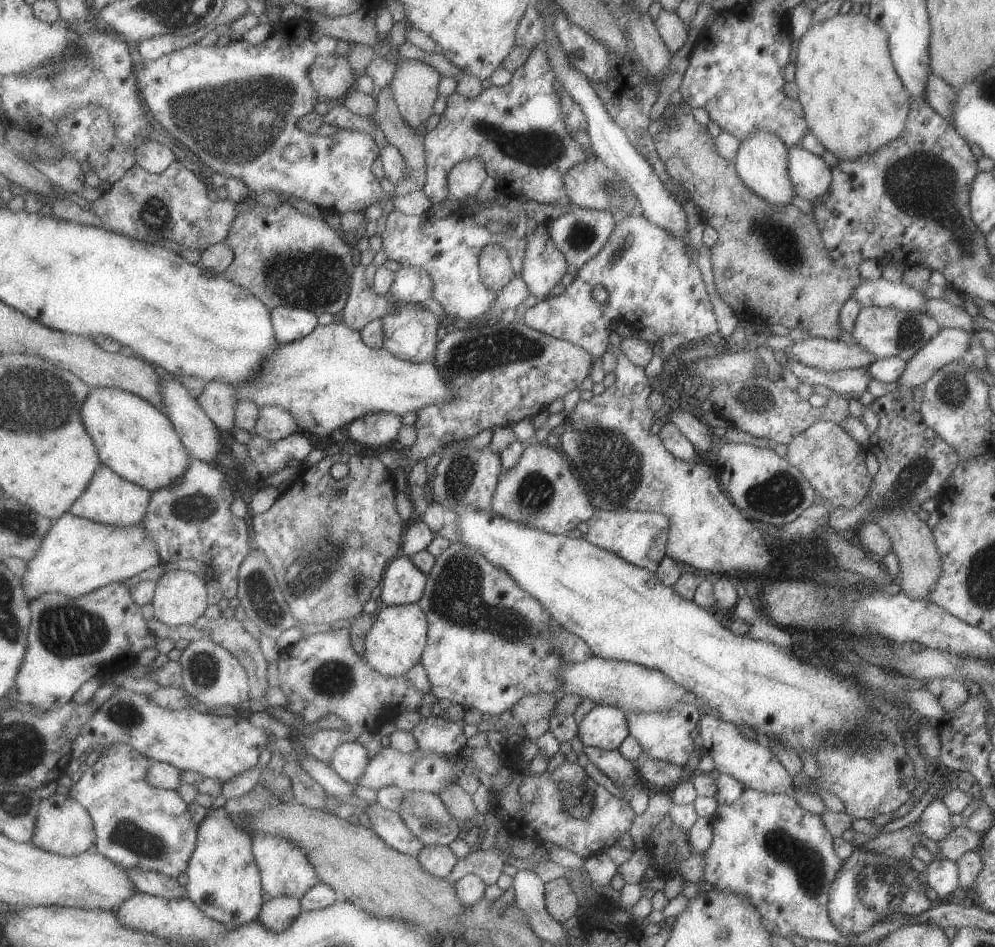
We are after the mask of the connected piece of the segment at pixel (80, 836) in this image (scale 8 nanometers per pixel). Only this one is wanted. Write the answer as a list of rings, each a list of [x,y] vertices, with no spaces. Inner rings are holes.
[[[55,793],[41,800],[37,818],[37,830],[34,832],[32,844],[60,856],[76,856],[96,849],[97,834],[93,818],[87,808],[75,798],[67,794]]]

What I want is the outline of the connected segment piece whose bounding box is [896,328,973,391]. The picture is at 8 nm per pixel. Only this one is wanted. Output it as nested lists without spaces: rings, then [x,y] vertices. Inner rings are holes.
[[[961,328],[940,329],[917,354],[906,362],[905,370],[897,382],[896,390],[922,387],[939,368],[961,360],[969,350],[969,338],[973,332]]]

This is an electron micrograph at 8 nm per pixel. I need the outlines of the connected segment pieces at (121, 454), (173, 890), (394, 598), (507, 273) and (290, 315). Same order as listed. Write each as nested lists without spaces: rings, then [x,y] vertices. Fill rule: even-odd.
[[[93,388],[82,416],[104,465],[151,493],[177,482],[191,466],[190,453],[169,416],[137,394],[119,388]]]
[[[127,868],[127,874],[133,880],[138,893],[146,893],[147,895],[154,895],[155,897],[165,899],[187,897],[186,886],[181,886],[179,880],[161,874],[161,872],[141,870],[141,868]]]
[[[402,553],[388,565],[380,598],[387,607],[419,603],[427,584],[428,576]]]
[[[487,244],[480,258],[481,280],[493,292],[503,291],[515,277],[510,253],[499,244]]]
[[[281,306],[271,312],[277,341],[281,344],[303,340],[319,326],[319,315],[311,310]]]

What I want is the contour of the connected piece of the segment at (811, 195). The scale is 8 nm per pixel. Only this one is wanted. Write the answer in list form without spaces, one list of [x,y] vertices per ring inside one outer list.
[[[798,144],[787,147],[787,176],[793,186],[793,194],[811,201],[823,196],[831,181],[827,164]]]

